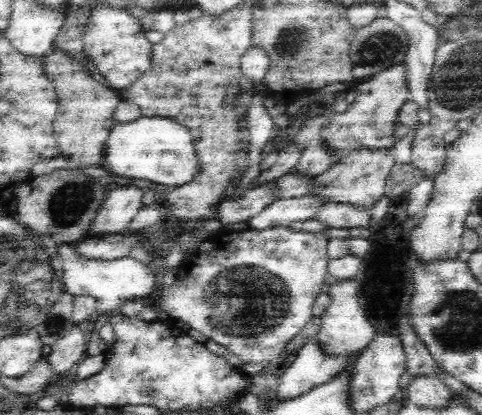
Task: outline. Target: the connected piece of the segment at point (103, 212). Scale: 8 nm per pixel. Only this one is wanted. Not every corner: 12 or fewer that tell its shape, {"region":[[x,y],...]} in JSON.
{"region":[[137,184],[116,186],[89,235],[121,233],[144,205]]}

